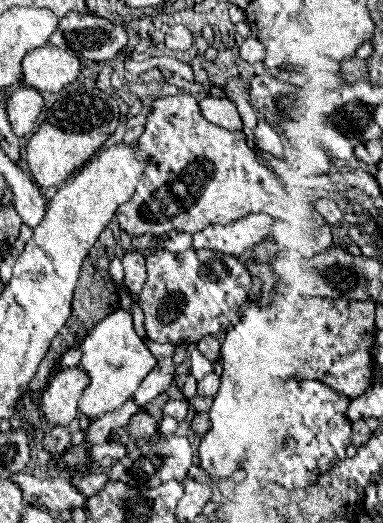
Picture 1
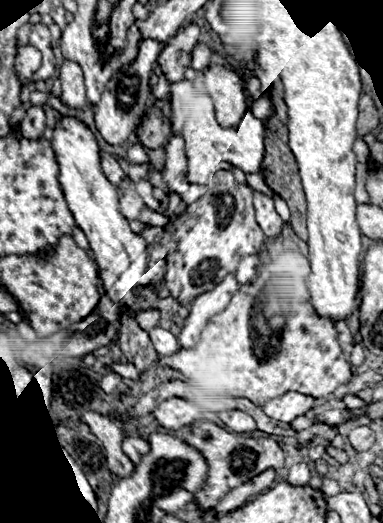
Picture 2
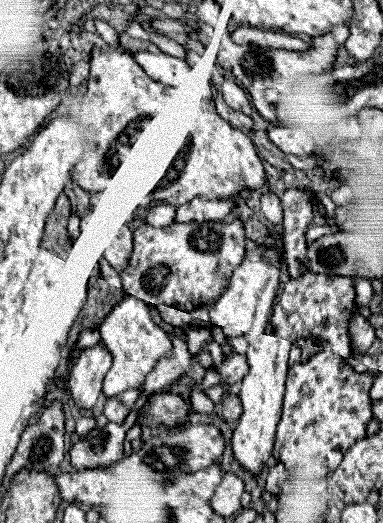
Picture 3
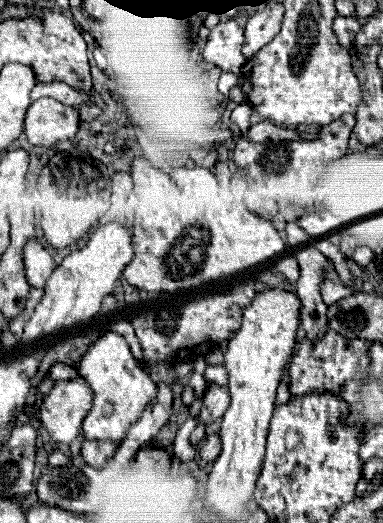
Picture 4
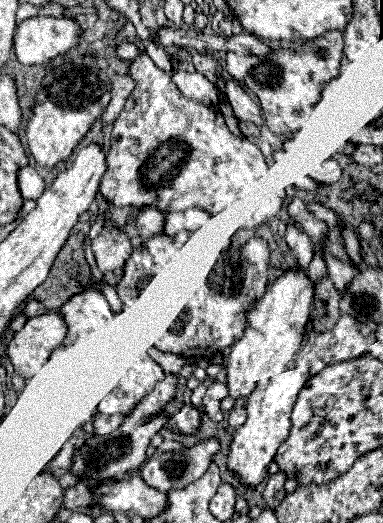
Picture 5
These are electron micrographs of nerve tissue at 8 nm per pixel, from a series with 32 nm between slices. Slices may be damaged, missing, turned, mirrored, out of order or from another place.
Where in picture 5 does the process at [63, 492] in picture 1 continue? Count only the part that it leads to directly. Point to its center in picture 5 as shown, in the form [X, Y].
[131, 495]

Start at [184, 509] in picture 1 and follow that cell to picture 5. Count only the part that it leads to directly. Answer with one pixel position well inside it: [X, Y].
[222, 506]

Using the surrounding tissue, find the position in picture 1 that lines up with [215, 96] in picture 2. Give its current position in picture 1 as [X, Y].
[74, 398]

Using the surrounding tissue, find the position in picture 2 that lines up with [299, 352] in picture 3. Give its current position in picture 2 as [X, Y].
[77, 247]

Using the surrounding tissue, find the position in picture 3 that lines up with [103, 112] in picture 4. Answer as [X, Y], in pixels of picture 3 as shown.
[57, 7]

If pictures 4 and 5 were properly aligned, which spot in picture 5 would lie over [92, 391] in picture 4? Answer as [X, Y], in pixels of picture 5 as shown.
[64, 330]

